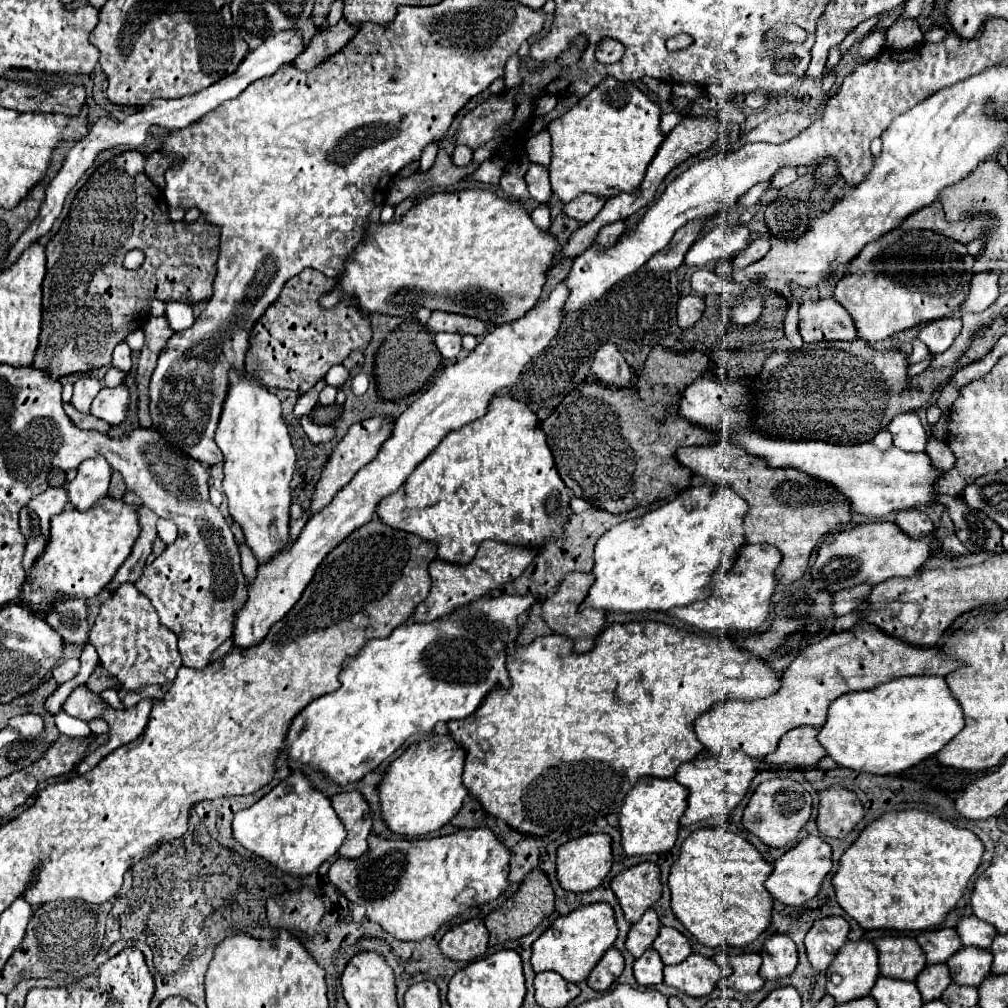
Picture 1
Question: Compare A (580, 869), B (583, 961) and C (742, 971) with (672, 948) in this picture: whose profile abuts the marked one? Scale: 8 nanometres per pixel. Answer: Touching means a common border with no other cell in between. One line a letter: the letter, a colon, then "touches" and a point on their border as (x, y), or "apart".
A: apart
B: apart
C: apart

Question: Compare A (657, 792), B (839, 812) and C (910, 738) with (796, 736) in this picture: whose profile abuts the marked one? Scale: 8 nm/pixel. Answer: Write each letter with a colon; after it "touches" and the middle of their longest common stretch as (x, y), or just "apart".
A: apart
B: apart
C: touches (819, 742)

